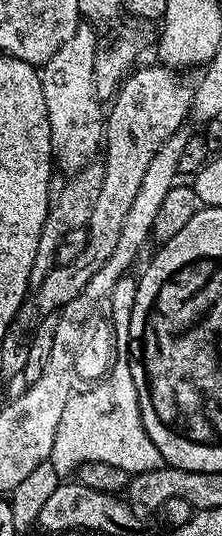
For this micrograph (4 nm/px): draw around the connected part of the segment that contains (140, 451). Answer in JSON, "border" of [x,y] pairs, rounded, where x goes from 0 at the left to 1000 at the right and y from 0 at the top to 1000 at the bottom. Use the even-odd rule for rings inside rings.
{"border":[[[559,511],[518,532],[500,556],[500,595],[509,610],[509,636],[518,660],[505,666],[505,683],[491,694],[432,718],[392,729],[333,733],[284,761],[284,774],[266,784],[266,797],[248,804],[243,830],[230,832],[216,869],[239,869],[239,879],[266,890],[311,890],[356,871],[392,862],[477,862],[482,868],[527,869],[545,877],[577,879],[599,886],[635,886],[653,879],[694,879],[748,869],[734,845],[698,838],[680,815],[662,815],[662,800],[635,784],[626,763],[626,741],[608,726],[608,711],[590,703],[590,681],[581,679],[581,608],[590,606],[590,576],[608,562],[617,543],[617,521],[586,511]]]}

